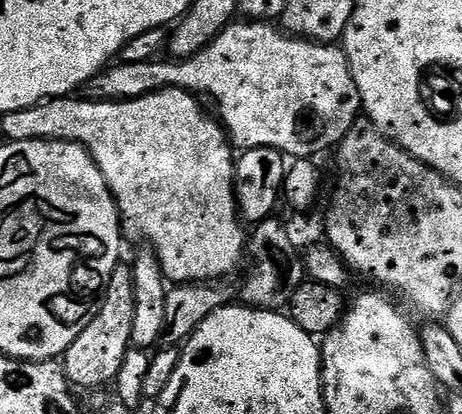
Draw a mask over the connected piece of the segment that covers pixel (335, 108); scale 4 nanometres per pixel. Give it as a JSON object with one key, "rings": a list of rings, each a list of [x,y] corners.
{"rings":[[[233,21],[228,24],[228,28],[222,33],[218,33],[218,37],[214,37],[214,41],[210,46],[202,49],[197,55],[189,59],[157,57],[153,59],[151,63],[126,63],[120,61],[115,65],[109,65],[105,67],[103,71],[98,72],[95,77],[84,86],[82,91],[87,98],[97,101],[119,101],[122,99],[137,99],[138,97],[149,95],[155,91],[161,91],[167,87],[177,87],[183,91],[190,91],[197,97],[209,95],[209,97],[216,102],[217,112],[215,111],[215,114],[218,116],[224,130],[228,132],[229,140],[231,140],[237,148],[269,147],[270,149],[278,149],[285,157],[295,157],[300,161],[311,160],[313,157],[316,157],[312,155],[320,155],[323,151],[329,150],[328,152],[331,152],[333,148],[342,142],[346,137],[346,133],[357,123],[362,115],[358,85],[354,85],[354,77],[350,73],[350,65],[348,64],[348,58],[346,57],[343,46],[330,43],[313,43],[311,39],[302,39],[295,35],[287,34],[281,30],[279,26],[273,25],[268,21]]]}

